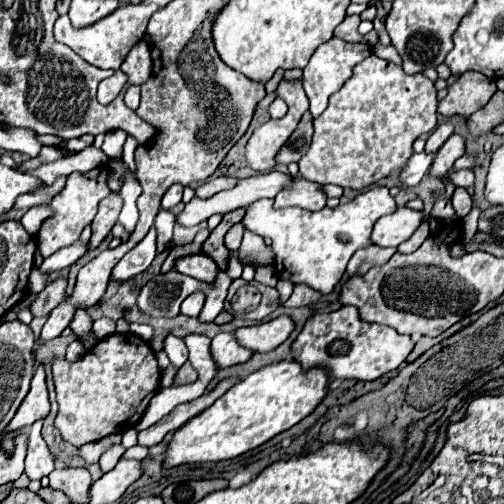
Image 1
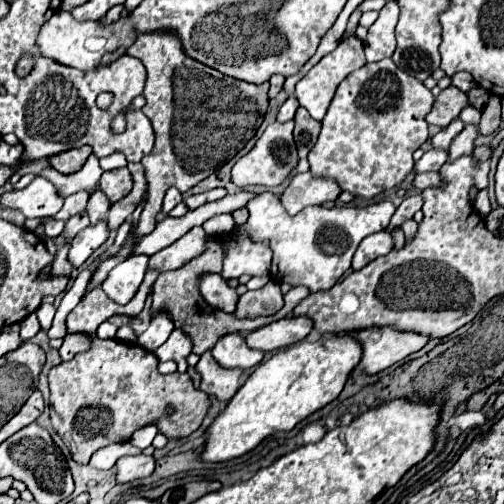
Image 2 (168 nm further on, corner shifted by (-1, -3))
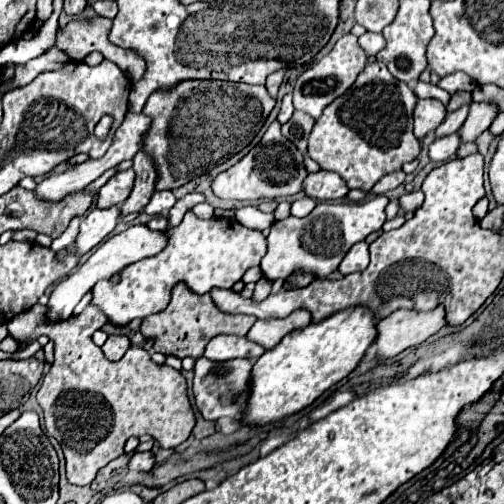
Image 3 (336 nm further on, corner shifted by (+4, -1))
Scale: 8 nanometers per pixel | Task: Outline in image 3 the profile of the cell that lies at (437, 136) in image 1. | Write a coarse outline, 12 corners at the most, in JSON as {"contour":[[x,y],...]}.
{"contour":[[468,107],[448,113],[436,127],[436,137],[456,133],[464,123]]}

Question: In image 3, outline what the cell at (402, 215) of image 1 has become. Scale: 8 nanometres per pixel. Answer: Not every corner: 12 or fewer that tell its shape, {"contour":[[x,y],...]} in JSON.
{"contour":[[368,243],[358,245],[346,253],[338,271],[350,275],[364,271],[370,261]]}

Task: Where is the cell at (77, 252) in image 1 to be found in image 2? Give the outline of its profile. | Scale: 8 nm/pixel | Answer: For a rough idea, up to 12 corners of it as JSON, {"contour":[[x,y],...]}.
{"contour":[[105,217],[79,231],[69,249],[73,267],[107,241]]}

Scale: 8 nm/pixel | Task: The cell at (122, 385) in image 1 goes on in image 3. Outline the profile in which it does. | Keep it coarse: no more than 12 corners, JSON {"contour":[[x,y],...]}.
{"contour":[[82,311],[8,323],[48,335],[38,391],[68,481],[88,485],[128,437],[178,447],[194,429],[180,371],[131,346],[104,357]]}

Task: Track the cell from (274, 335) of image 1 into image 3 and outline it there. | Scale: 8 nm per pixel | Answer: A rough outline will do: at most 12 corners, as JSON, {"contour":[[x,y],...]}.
{"contour":[[298,309],[284,319],[258,319],[248,339],[264,349],[288,333],[310,325],[310,311]]}

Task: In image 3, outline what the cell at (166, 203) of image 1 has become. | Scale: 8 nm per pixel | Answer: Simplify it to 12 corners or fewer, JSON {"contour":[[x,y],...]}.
{"contour":[[156,191],[146,213],[168,213],[176,203],[172,191]]}

